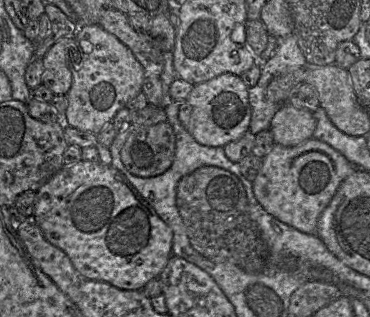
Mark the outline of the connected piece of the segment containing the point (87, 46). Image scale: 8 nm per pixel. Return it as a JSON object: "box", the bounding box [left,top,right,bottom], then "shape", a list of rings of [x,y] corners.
{"box":[65,23,144,134],"shape":[[[83,23],[75,35],[80,63],[73,68],[71,88],[66,94],[65,125],[98,134],[128,101],[142,91],[144,69],[132,51],[99,24]]]}

